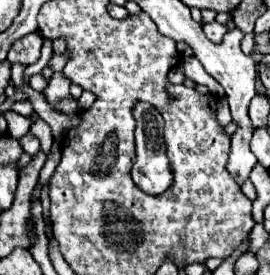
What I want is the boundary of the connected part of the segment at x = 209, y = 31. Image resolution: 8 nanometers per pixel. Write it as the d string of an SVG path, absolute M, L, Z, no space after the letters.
M212 22L212 24L202 24L204 28L204 34L206 38L210 38L210 42L220 42L220 38L228 32L224 24L218 24L218 22Z

